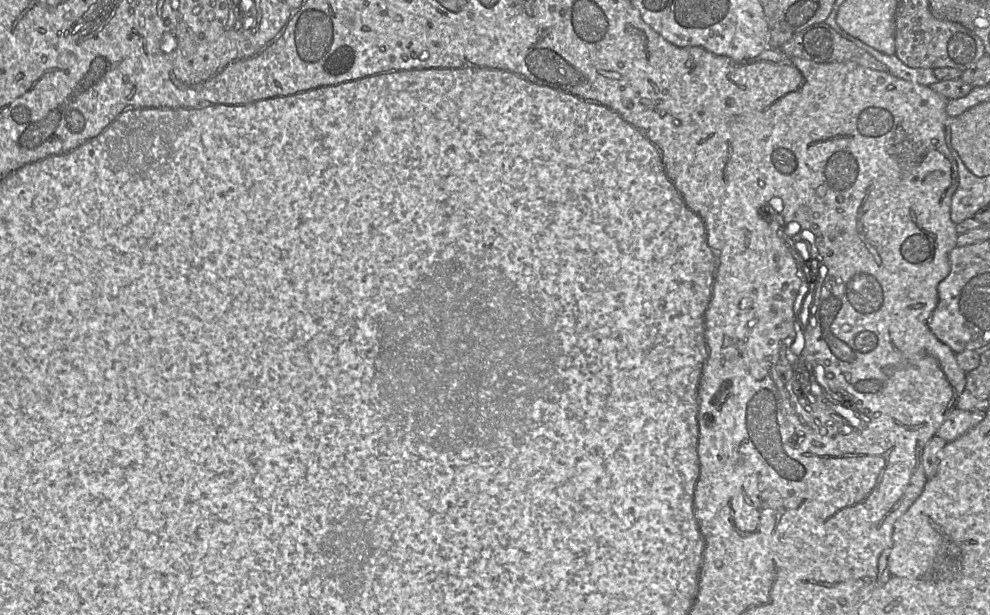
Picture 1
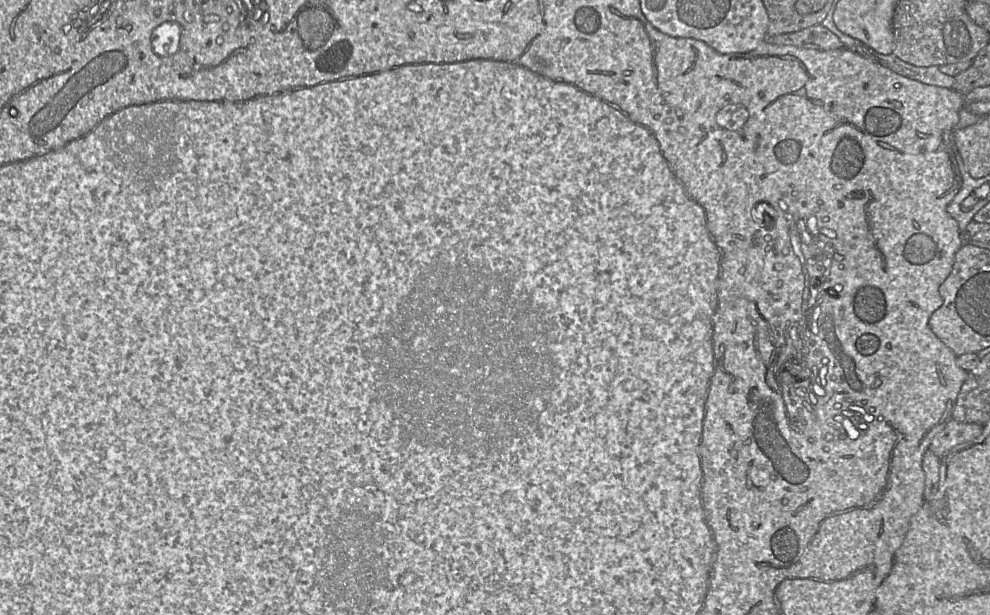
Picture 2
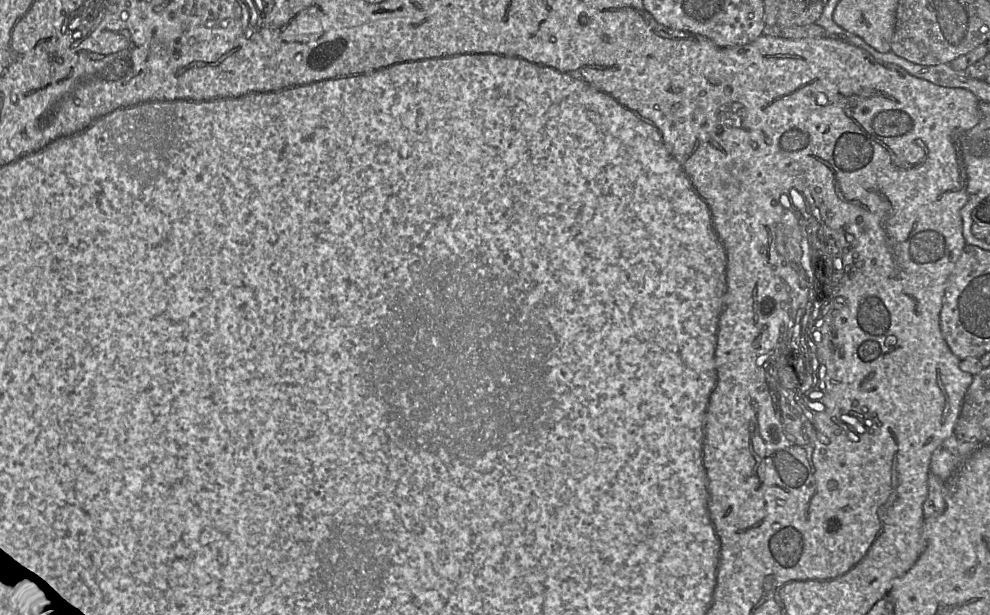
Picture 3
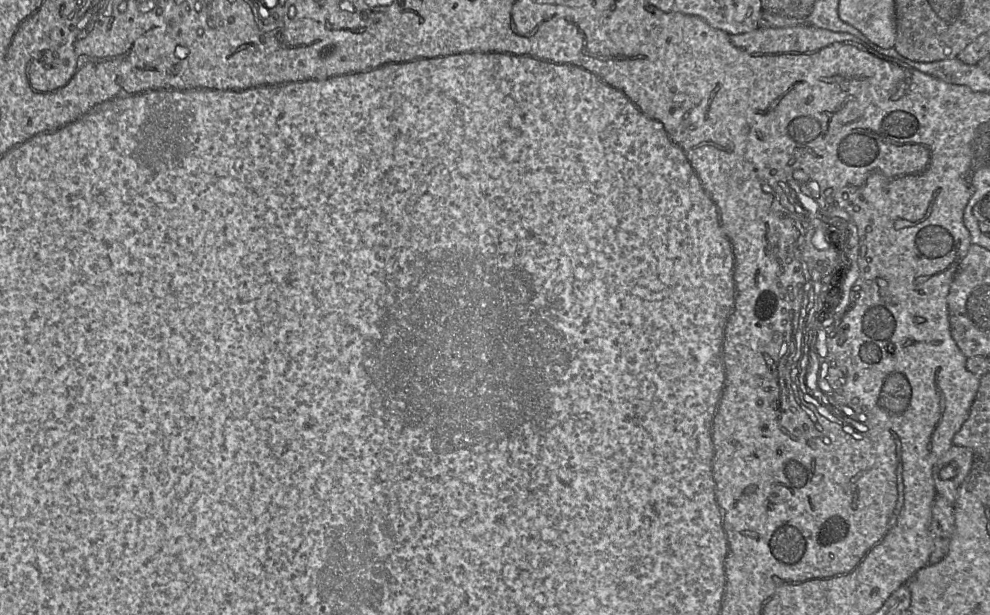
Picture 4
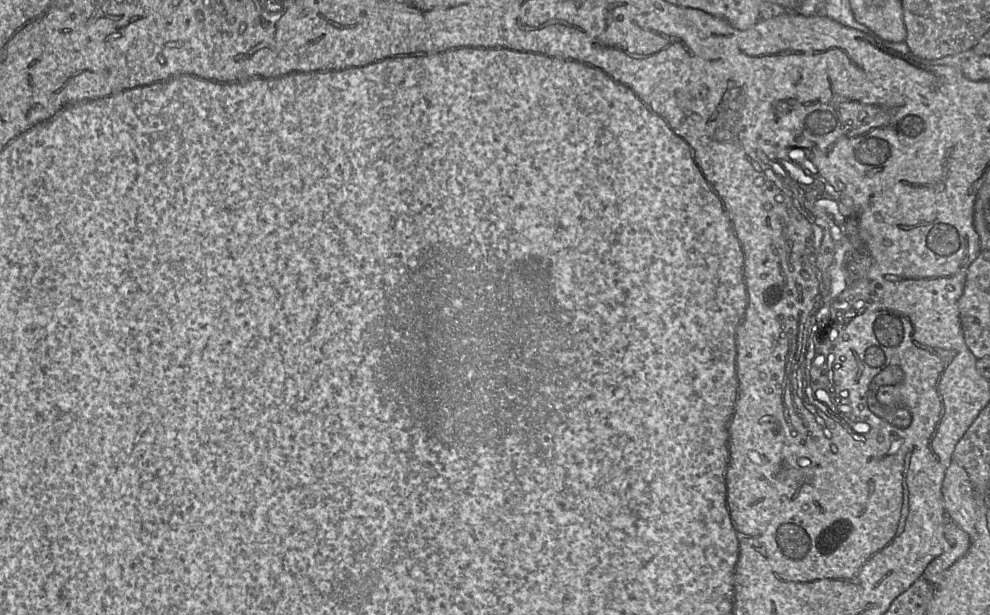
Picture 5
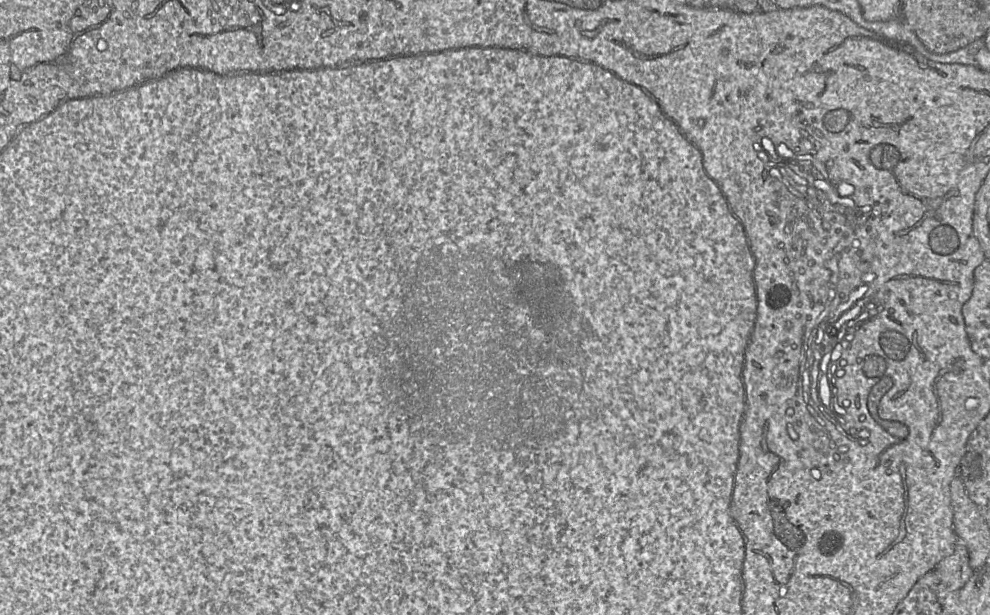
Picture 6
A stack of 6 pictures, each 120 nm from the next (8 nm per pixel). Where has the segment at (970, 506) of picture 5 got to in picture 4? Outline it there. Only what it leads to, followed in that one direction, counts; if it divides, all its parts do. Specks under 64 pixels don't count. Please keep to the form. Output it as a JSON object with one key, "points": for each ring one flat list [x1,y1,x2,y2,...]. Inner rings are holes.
{"points":[[952,445,933,466,936,493,945,497,953,506,960,486,971,471,973,461,974,454,969,448]]}

